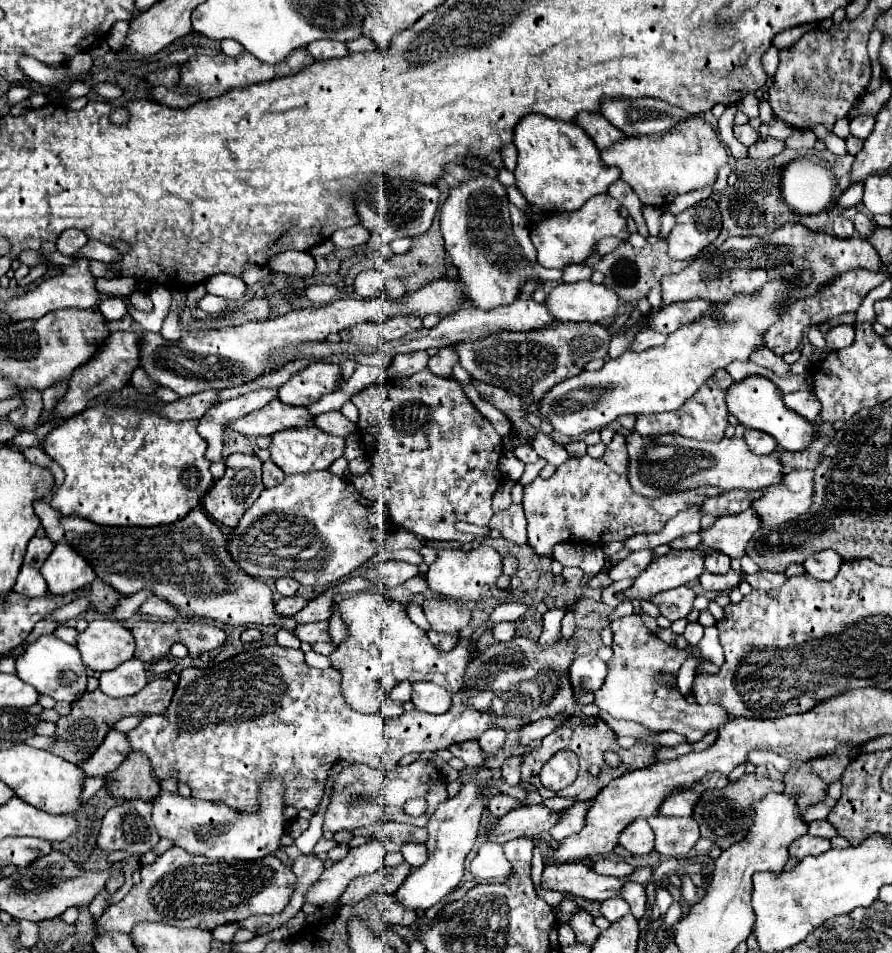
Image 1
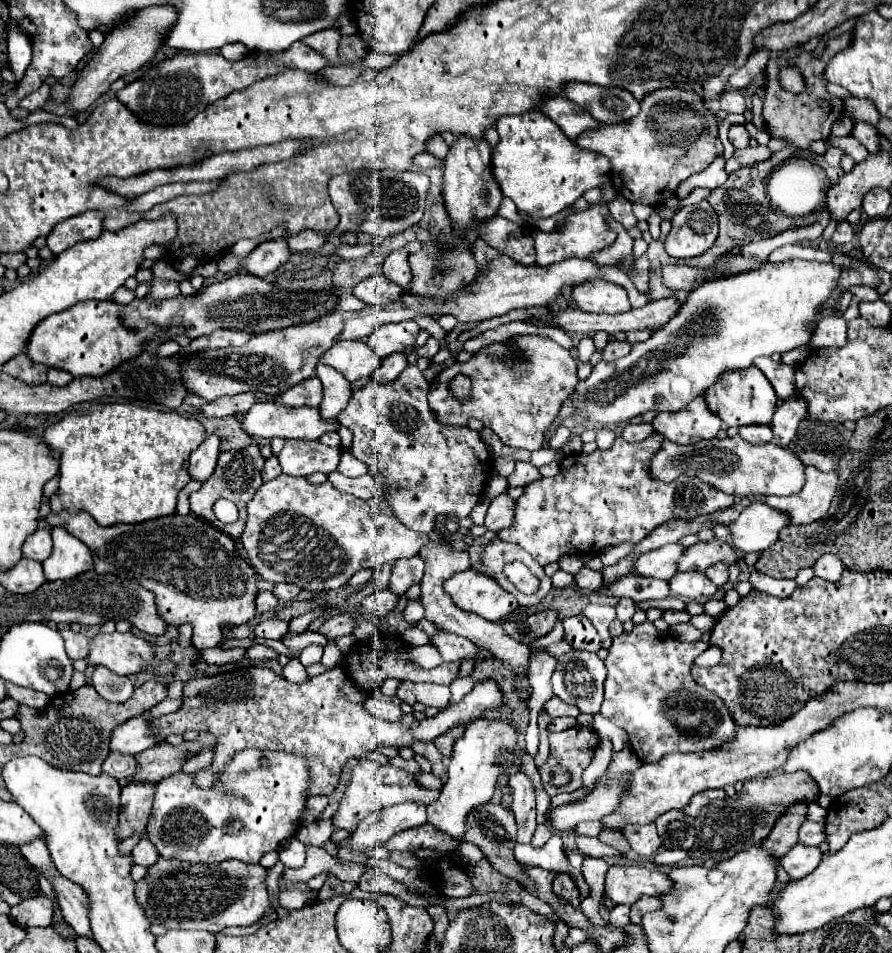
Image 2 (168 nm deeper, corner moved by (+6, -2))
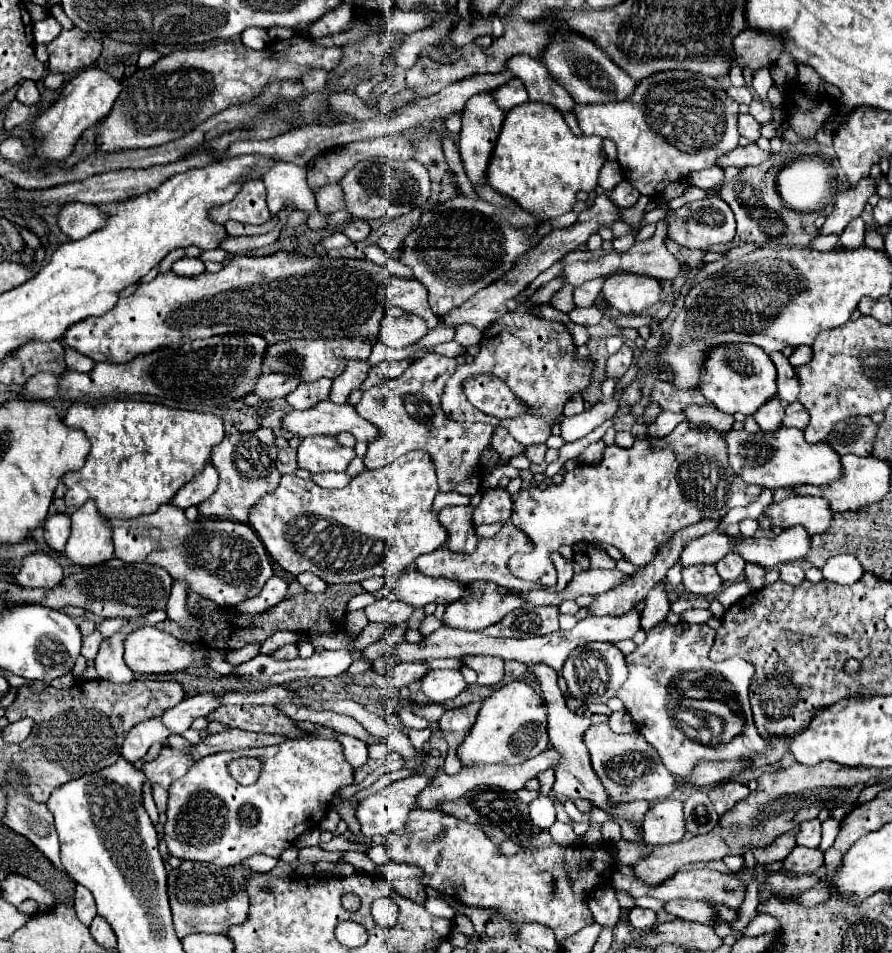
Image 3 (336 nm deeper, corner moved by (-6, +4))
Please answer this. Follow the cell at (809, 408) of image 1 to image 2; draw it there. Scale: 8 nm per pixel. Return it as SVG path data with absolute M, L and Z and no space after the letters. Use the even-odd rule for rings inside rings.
M795 394L793 398L789 398L777 406L773 420L771 420L771 428L773 428L773 436L777 438L777 444L789 446L789 442L795 438L799 422L805 418L805 414L807 414L807 402L801 400L799 394Z

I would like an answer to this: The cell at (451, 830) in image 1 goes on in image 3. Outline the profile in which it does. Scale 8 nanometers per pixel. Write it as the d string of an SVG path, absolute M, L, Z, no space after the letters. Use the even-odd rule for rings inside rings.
M513 680L483 700L473 728L457 748L457 756L463 766L521 764L547 748L549 738L545 730L545 704L539 692L535 692L527 682Z

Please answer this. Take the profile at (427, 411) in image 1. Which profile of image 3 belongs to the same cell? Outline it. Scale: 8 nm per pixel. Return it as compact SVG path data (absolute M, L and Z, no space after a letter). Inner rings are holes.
M427 354L419 360L415 360L399 378L393 380L383 380L377 386L369 388L363 392L361 402L355 406L357 414L365 420L369 420L375 428L381 430L381 436L369 442L369 450L365 454L365 468L367 470L377 470L383 468L387 464L391 464L393 460L397 460L399 456L411 452L411 450L425 450L431 458L433 464L437 468L437 480L439 480L439 492L459 492L465 496L473 496L479 492L481 488L481 474L483 474L483 466L481 466L481 452L491 444L491 432L493 426L489 424L471 424L471 422L453 422L449 420L443 412L441 412L441 394L443 394L443 386L447 382L447 378L455 372L457 368L457 360L455 358L445 358L439 354Z

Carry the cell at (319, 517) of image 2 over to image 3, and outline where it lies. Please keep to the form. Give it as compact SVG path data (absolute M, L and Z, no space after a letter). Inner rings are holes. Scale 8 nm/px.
M413 450L385 468L365 470L353 484L341 490L317 486L313 480L303 480L295 474L283 474L281 484L273 494L263 496L249 510L249 524L261 538L271 558L289 574L311 572L327 584L351 584L371 576L397 576L413 560L425 552L437 550L445 542L445 528L431 512L433 498L437 496L435 466L427 452Z

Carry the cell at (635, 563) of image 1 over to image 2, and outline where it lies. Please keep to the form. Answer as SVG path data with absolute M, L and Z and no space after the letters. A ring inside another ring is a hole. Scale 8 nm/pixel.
M667 544L663 548L657 548L653 552L641 554L635 562L633 574L635 576L653 576L653 578L661 578L661 580L669 580L675 570L677 570L677 562L681 560L681 554L685 554L685 546L683 544Z

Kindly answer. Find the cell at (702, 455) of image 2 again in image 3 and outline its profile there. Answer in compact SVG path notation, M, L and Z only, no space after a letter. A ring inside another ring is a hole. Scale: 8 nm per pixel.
M779 428L777 432L755 432L729 430L723 436L729 450L729 464L745 484L757 484L761 488L791 488L801 484L823 486L841 478L839 454L833 448L827 448L825 442L809 444L803 438L803 432L797 428Z

